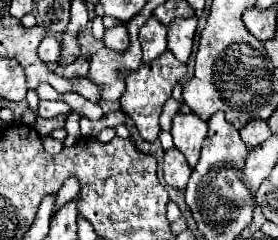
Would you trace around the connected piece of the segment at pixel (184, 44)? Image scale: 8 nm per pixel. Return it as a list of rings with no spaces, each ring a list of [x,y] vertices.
[[[192,16],[192,18],[176,18],[172,22],[170,30],[168,30],[168,48],[184,64],[188,62],[188,56],[192,52],[196,24],[198,24],[196,16]]]

